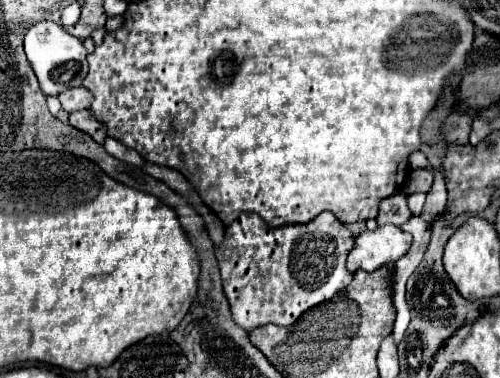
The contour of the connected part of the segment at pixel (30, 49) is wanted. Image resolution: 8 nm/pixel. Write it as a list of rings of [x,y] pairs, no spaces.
[[[41,21],[33,25],[25,35],[25,53],[39,79],[39,87],[45,95],[59,95],[69,87],[77,87],[87,75],[87,51],[81,39],[69,35],[57,23]]]

